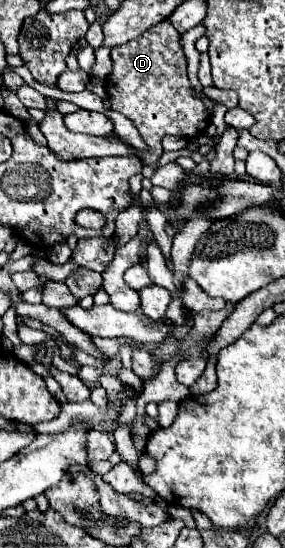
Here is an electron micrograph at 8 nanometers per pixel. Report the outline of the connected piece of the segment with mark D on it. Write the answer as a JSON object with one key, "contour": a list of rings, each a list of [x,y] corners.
{"contour":[[[162,20],[142,36],[112,50],[114,68],[106,78],[110,110],[118,110],[132,120],[142,140],[148,145],[146,152],[136,150],[137,156],[144,164],[155,169],[163,153],[160,140],[166,134],[194,138],[208,126],[208,112],[204,104],[194,96],[190,80],[186,76],[186,56],[180,38],[180,32],[176,32],[168,20]]]}

